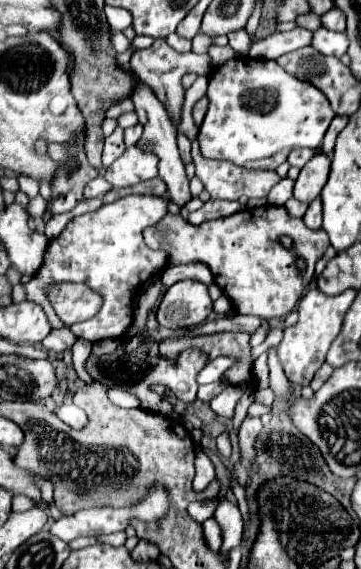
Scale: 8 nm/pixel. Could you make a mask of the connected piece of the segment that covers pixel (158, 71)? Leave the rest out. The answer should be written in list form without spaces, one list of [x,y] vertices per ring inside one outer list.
[[[156,40],[150,48],[136,50],[132,54],[130,66],[136,72],[136,76],[154,90],[154,94],[158,96],[158,100],[164,104],[164,108],[166,108],[166,112],[170,116],[170,122],[174,124],[174,128],[178,128],[180,126],[180,118],[182,118],[182,104],[184,104],[182,76],[188,74],[188,72],[194,72],[198,76],[206,76],[210,72],[210,68],[212,68],[212,60],[210,60],[208,54],[194,54],[194,52],[178,54],[178,52],[174,52],[166,44],[166,40]]]

